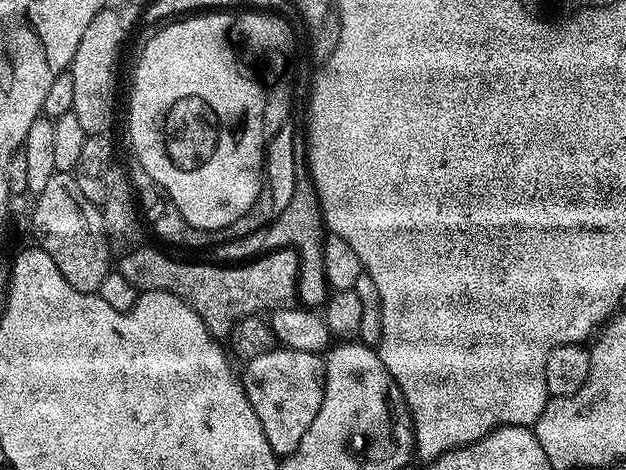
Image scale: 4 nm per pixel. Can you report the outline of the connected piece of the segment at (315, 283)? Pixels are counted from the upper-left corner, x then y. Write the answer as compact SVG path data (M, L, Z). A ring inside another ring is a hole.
M298 175L295 182L295 194L291 194L291 202L287 202L287 210L279 214L267 226L255 230L238 240L223 242L212 249L214 261L226 266L234 262L248 262L256 257L265 255L266 252L277 252L280 248L291 248L301 262L301 274L297 278L297 294L300 303L310 310L321 310L325 301L331 295L327 282L327 270L323 270L323 246L327 229L325 219L321 213L321 203L312 179L308 175Z

